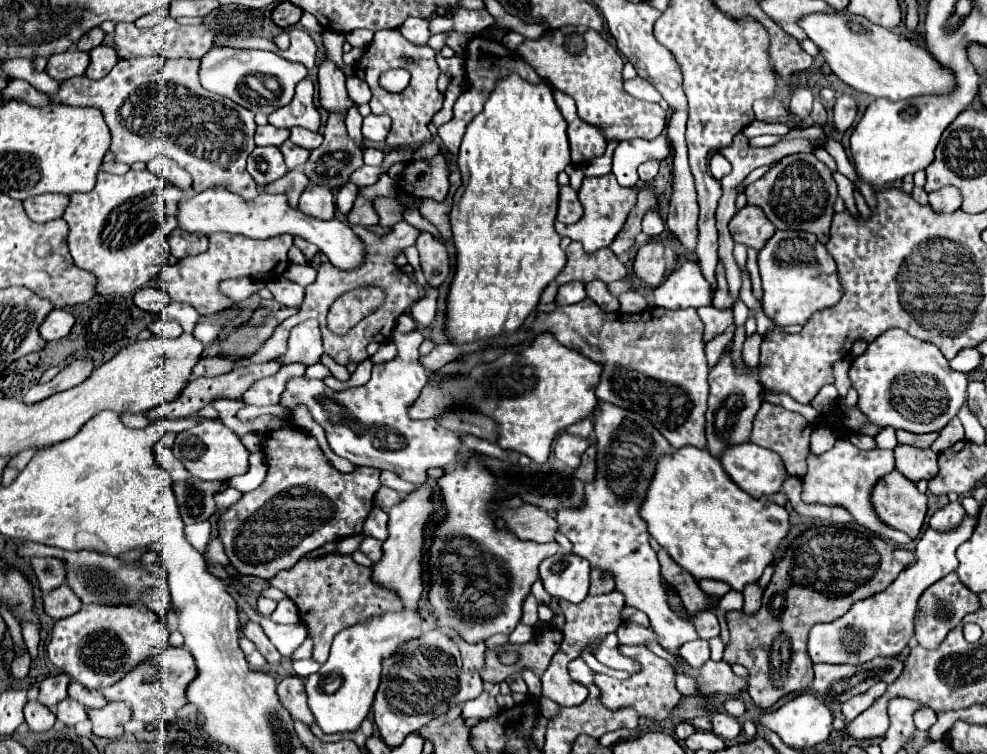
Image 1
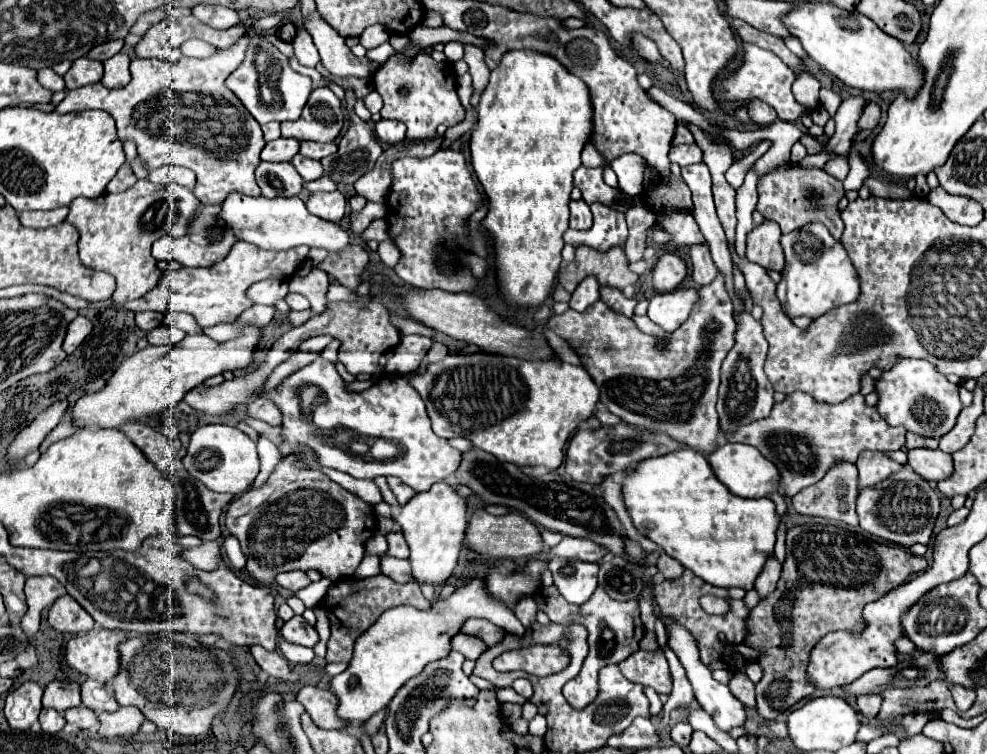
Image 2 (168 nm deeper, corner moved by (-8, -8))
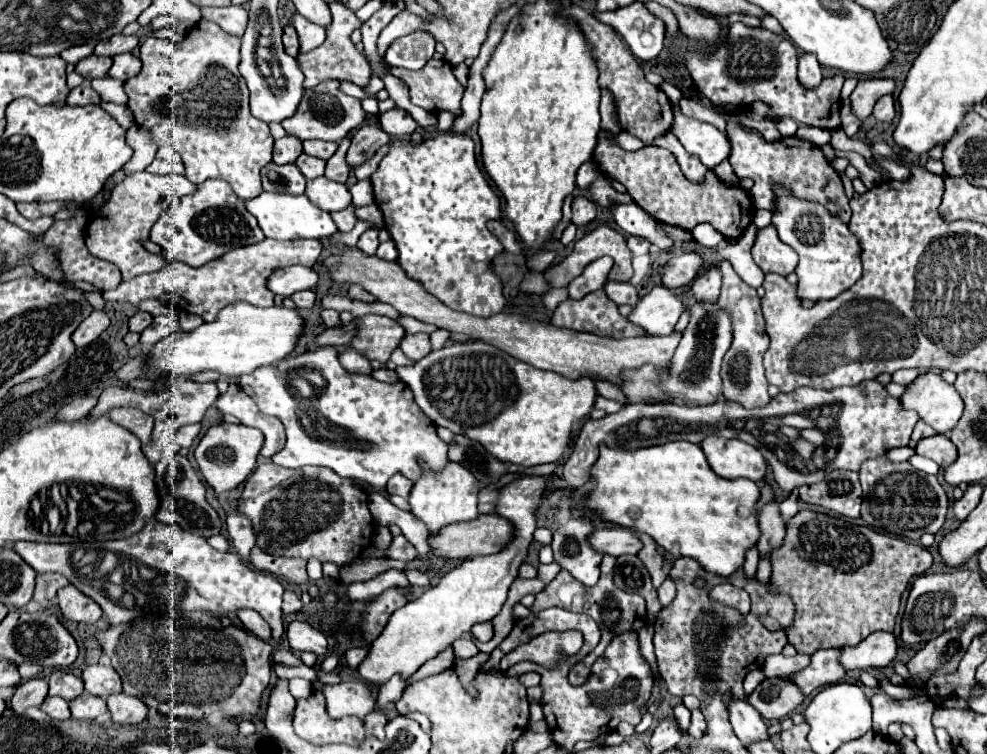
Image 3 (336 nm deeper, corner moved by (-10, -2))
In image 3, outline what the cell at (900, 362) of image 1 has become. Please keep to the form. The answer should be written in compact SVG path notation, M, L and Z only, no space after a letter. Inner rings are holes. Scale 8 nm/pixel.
M937 373L919 375L911 385L907 385L901 403L905 409L917 411L919 417L937 433L951 431L963 413L959 393Z

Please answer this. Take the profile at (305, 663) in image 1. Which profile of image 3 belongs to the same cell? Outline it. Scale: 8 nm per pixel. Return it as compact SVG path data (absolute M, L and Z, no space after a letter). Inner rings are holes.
M353 647L345 653L345 659L347 659L347 665L351 669L357 669L357 665L367 657L367 649L365 647Z

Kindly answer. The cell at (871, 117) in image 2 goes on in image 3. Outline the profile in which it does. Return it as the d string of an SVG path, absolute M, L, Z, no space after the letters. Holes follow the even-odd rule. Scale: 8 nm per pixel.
M883 95L875 107L873 107L873 117L877 121L887 121L891 123L895 119L895 101L893 101L893 95Z

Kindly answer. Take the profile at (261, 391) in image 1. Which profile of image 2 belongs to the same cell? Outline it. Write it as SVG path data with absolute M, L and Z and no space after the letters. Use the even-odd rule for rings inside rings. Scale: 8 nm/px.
M257 395L249 405L247 405L247 413L255 419L263 419L269 425L281 425L281 415L279 415L279 407L275 407L275 403L271 403L269 399L263 399L263 395Z

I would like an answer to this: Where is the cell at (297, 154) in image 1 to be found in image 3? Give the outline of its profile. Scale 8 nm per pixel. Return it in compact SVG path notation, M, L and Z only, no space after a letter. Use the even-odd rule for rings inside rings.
M305 153L299 155L299 159L295 161L295 165L299 167L299 171L307 177L307 179L315 179L315 177L321 177L323 171L325 171L325 161L317 159L317 157L309 157Z

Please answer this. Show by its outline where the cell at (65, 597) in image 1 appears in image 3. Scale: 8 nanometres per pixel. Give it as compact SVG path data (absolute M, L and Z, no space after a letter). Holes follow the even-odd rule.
M67 585L59 589L57 601L63 617L75 623L95 623L103 615L101 607L91 597L81 593L75 585Z

